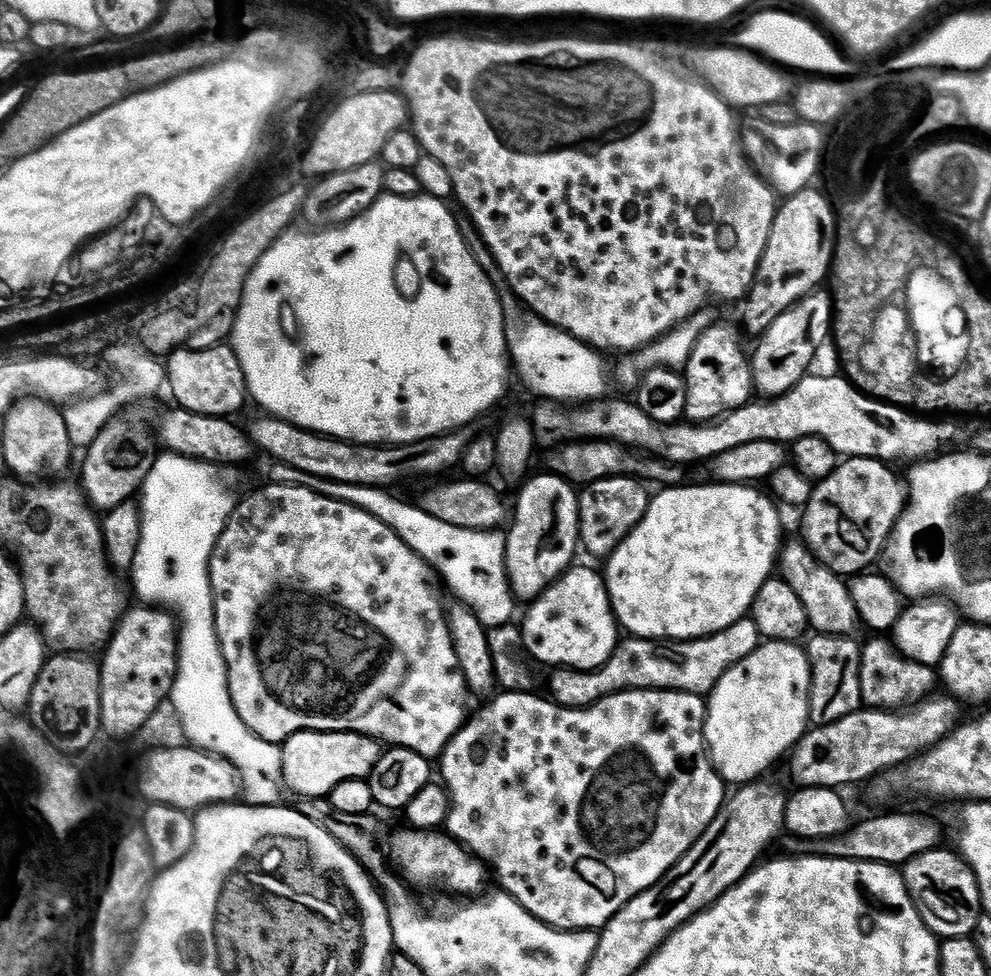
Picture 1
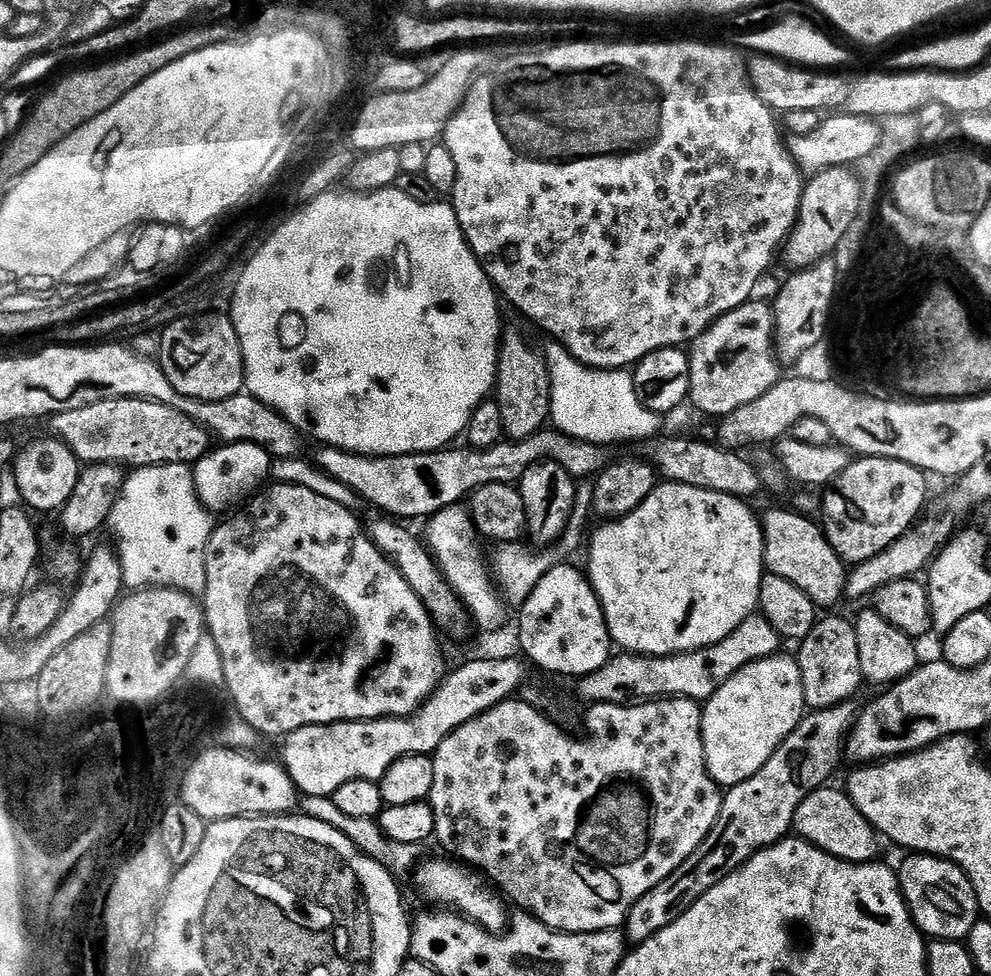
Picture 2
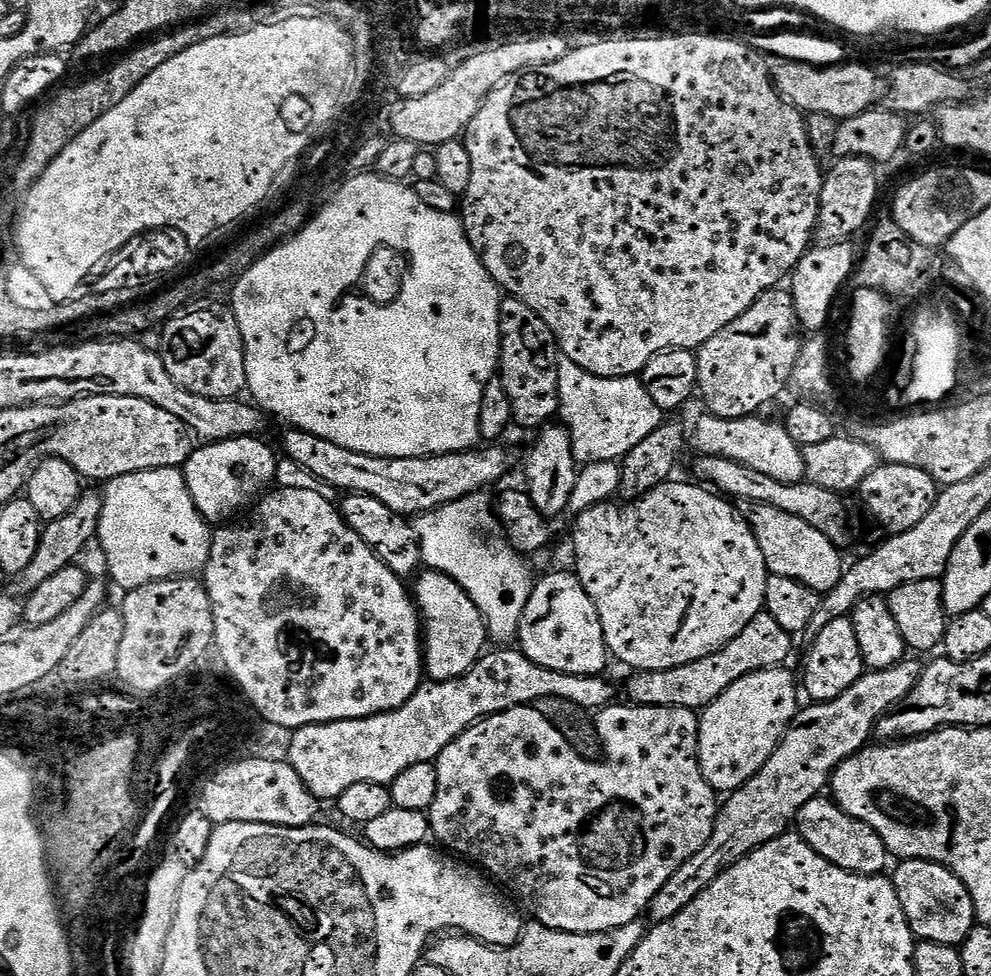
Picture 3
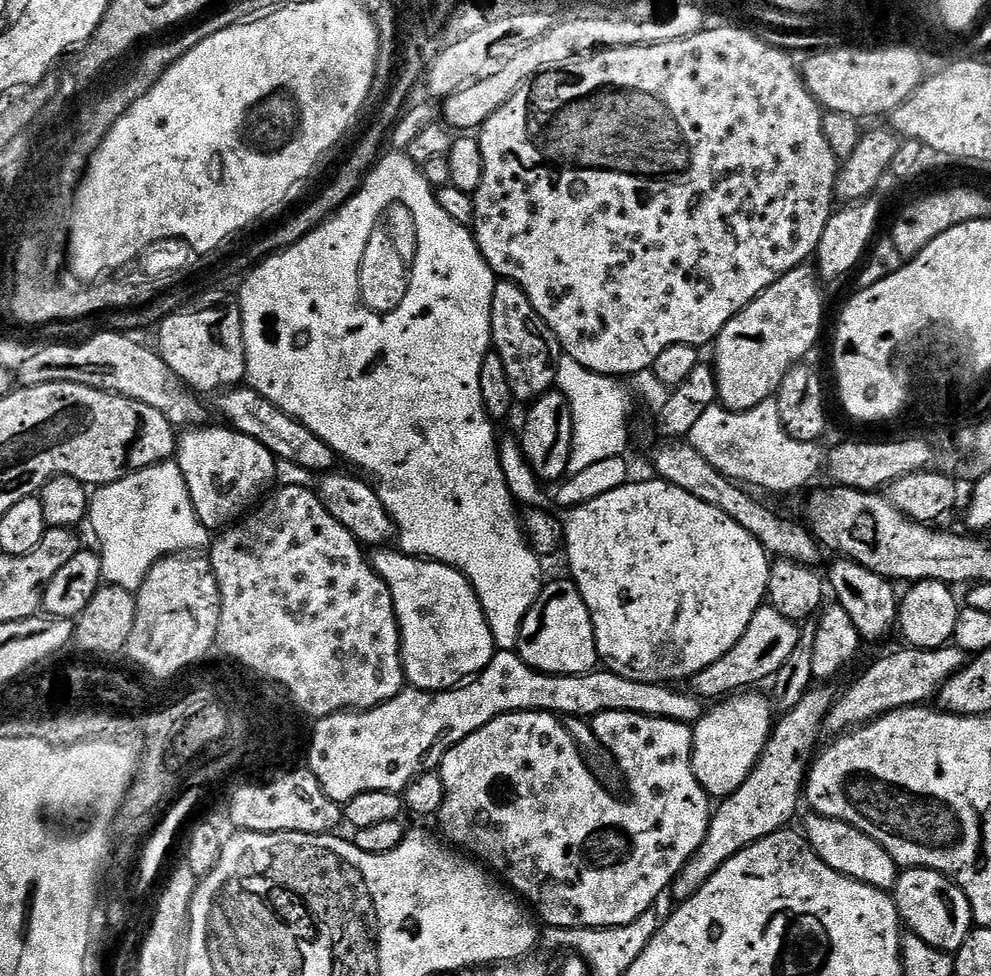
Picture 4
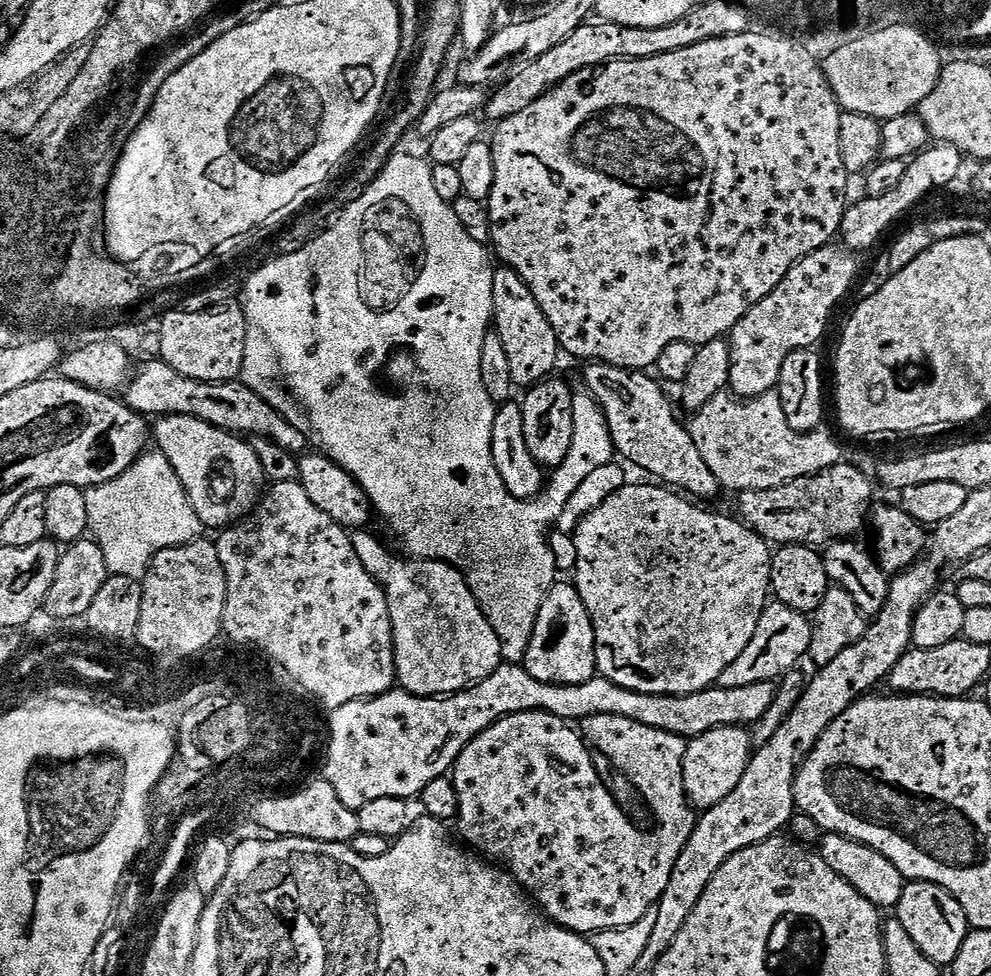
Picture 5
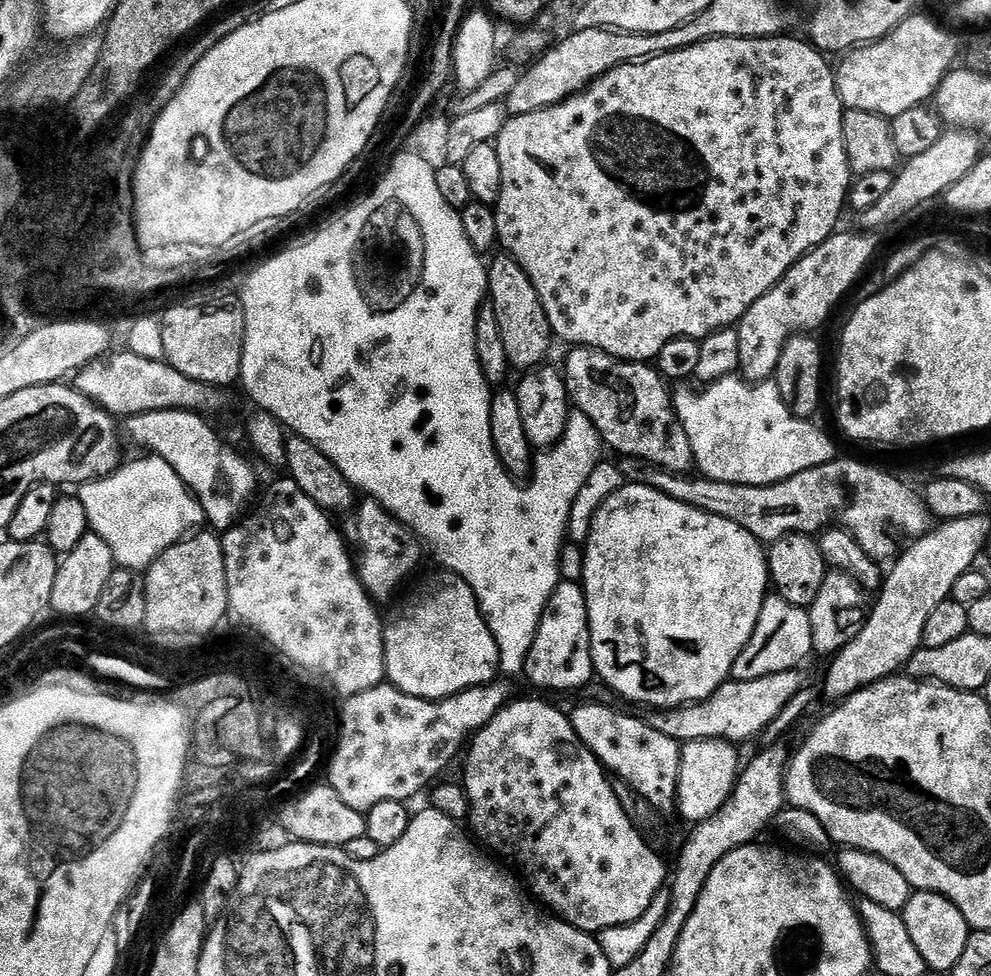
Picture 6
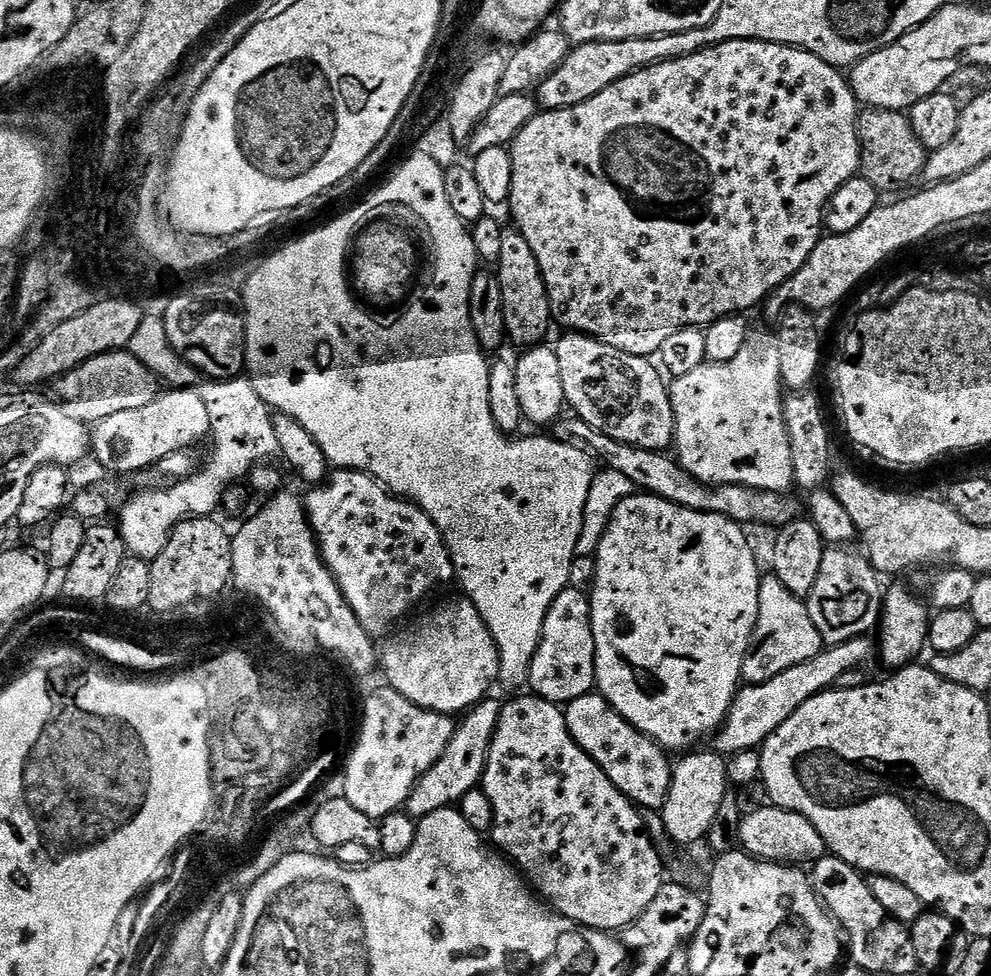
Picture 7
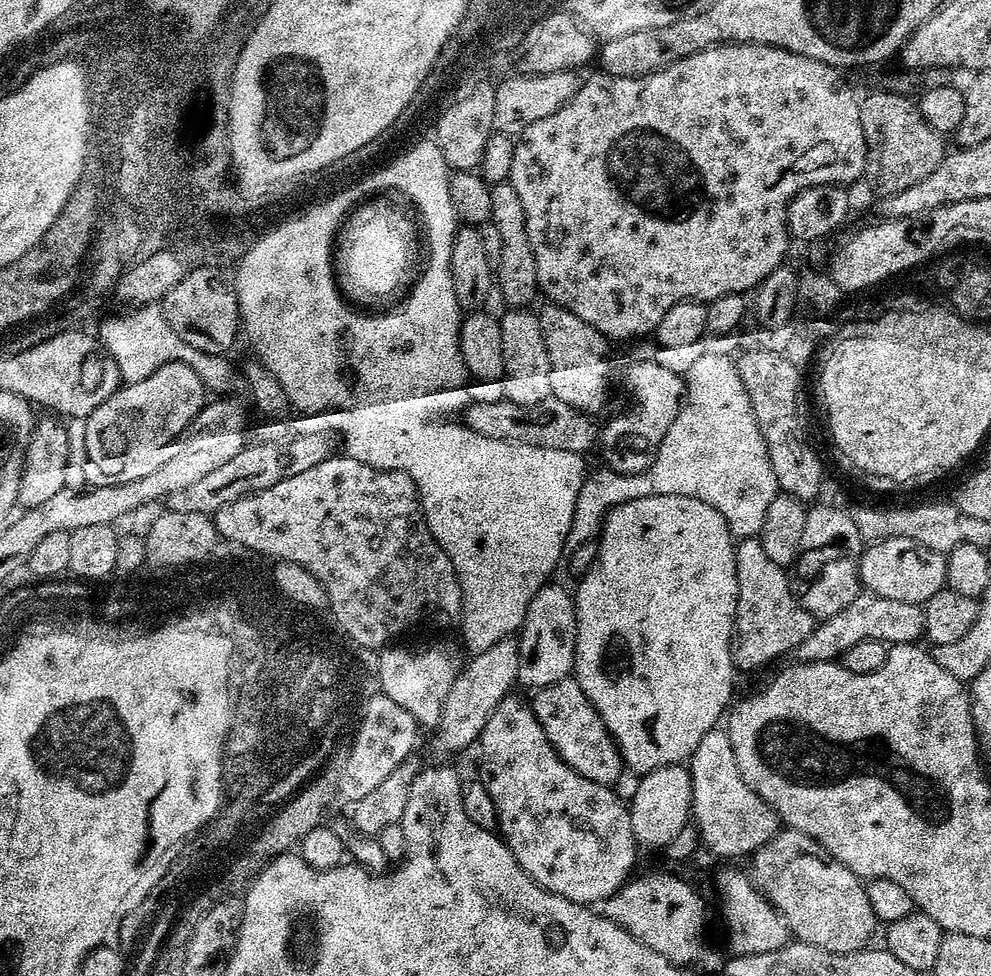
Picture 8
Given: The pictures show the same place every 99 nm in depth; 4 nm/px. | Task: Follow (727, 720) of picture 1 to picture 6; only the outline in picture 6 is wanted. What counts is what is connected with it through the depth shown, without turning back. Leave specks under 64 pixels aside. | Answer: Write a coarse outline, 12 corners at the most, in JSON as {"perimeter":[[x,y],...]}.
{"perimeter":[[689,740],[678,809],[695,826],[732,797],[735,743]]}

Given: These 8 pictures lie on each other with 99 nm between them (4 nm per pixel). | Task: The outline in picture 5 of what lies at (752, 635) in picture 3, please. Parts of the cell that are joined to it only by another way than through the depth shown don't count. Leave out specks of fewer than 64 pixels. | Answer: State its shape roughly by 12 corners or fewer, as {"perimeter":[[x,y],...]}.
{"perimeter":[[769,602],[719,687],[776,682],[809,655],[812,620]]}

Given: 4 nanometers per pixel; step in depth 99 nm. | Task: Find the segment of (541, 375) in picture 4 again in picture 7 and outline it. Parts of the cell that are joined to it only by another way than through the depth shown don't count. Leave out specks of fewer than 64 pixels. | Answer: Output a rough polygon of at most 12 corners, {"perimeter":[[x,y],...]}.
{"perimeter":[[515,226],[494,275],[508,340],[545,343],[554,317],[538,258]]}

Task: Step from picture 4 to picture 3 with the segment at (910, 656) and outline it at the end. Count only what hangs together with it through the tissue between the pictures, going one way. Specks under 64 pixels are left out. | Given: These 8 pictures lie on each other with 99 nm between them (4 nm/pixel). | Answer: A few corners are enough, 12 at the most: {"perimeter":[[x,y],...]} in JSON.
{"perimeter":[[911,658],[809,703],[648,907],[668,921],[785,835],[920,681]]}

